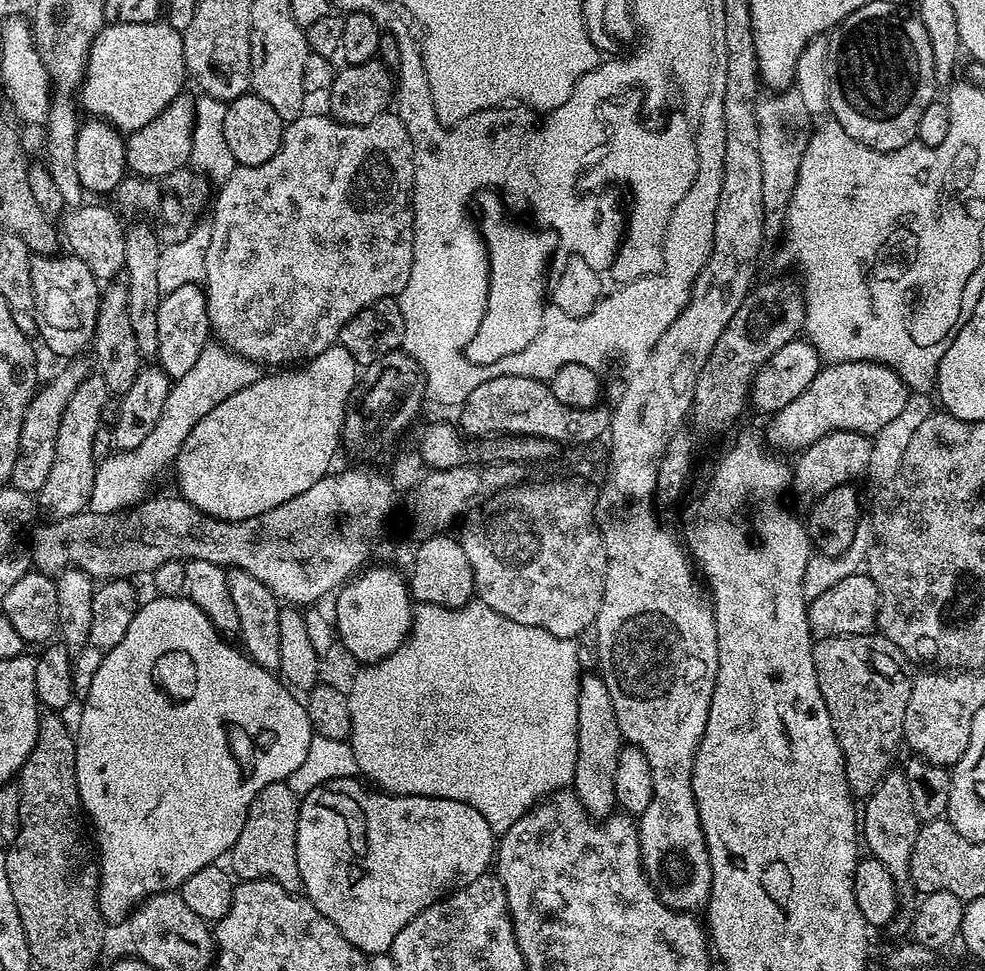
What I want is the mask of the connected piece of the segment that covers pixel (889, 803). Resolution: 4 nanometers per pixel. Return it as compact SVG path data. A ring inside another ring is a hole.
M889 770L878 782L875 790L862 804L862 844L869 848L871 859L882 862L890 870L890 878L896 884L901 901L914 896L910 878L910 854L914 854L914 838L920 829L921 821L916 819L914 804L910 802L908 779L900 770ZM864 804L864 808L863 808Z

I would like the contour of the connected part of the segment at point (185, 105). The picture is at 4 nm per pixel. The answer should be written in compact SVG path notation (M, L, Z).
M181 94L174 97L170 106L166 106L166 110L162 110L162 114L150 118L150 122L146 122L146 126L127 133L124 141L124 157L128 163L127 171L140 178L145 178L144 176L159 178L185 167L192 158L192 139L196 125L195 106L195 99L191 95L188 97L188 94Z

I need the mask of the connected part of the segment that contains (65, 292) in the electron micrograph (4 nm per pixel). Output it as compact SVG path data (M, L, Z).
M68 254L33 255L30 262L30 282L34 285L34 302L38 318L38 336L56 356L76 358L93 343L98 322L101 281L85 264Z

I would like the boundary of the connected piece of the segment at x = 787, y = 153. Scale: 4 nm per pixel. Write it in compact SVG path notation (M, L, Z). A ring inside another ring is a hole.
M794 90L783 94L768 94L756 109L758 126L758 155L762 157L762 210L764 239L779 241L784 234L784 215L790 206L794 186L798 182L798 166L814 131L814 116L807 112Z

